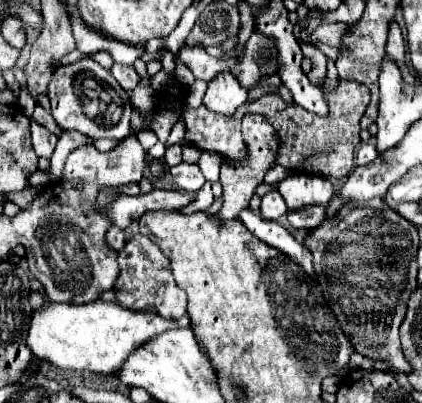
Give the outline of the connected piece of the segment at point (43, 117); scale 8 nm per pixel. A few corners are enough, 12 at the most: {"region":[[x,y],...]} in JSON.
{"region":[[36,105],[34,121],[48,127],[54,135],[62,135],[62,127],[52,119],[50,111]]}

